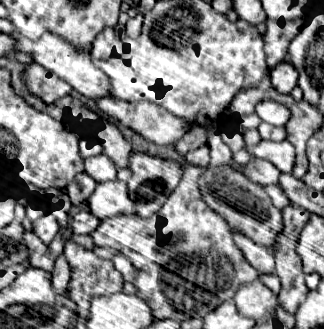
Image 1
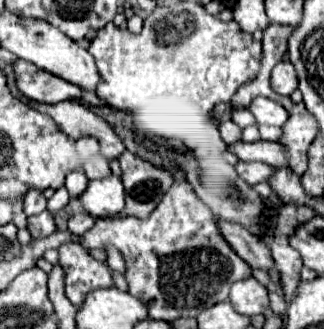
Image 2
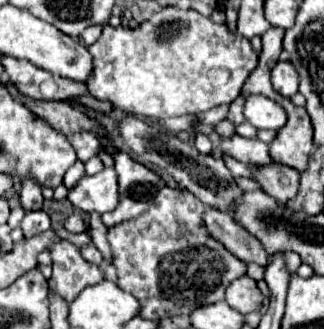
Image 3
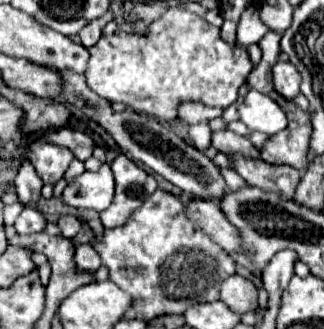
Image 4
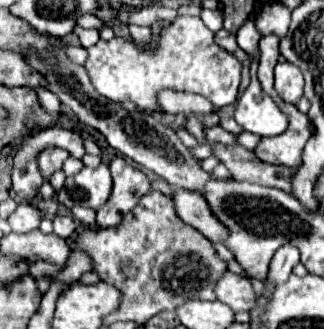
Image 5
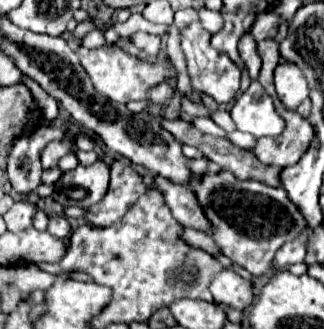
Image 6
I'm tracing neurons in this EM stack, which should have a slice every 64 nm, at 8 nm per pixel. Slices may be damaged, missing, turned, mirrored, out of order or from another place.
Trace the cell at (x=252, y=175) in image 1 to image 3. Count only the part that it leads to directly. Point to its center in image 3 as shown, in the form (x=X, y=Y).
(x=237, y=168)

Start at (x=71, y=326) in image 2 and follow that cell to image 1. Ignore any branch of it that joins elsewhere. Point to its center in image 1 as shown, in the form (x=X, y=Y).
(x=60, y=276)

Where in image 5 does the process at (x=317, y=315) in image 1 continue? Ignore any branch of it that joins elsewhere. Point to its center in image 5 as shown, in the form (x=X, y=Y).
(x=309, y=317)

